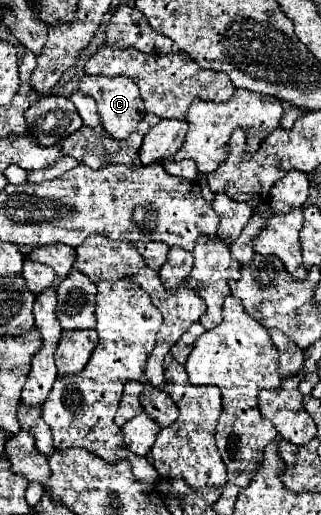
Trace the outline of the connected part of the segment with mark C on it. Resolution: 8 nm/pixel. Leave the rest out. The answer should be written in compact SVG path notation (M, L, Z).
M84 75L82 81L80 81L80 91L84 95L90 95L94 97L94 101L98 103L98 115L102 119L102 125L106 129L106 133L112 137L112 139L126 139L126 135L130 135L138 121L144 119L146 111L144 111L144 103L140 99L140 93L138 93L138 85L132 81L132 79L126 79L126 77L90 77L90 75Z

